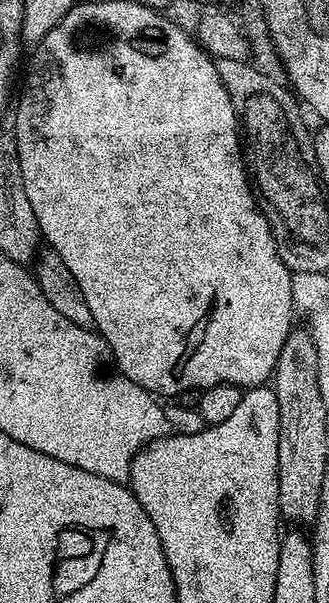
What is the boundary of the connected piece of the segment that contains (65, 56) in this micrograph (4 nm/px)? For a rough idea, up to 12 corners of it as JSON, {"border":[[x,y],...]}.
{"border":[[64,19],[24,190],[116,368],[264,386],[293,273],[212,56]]}

